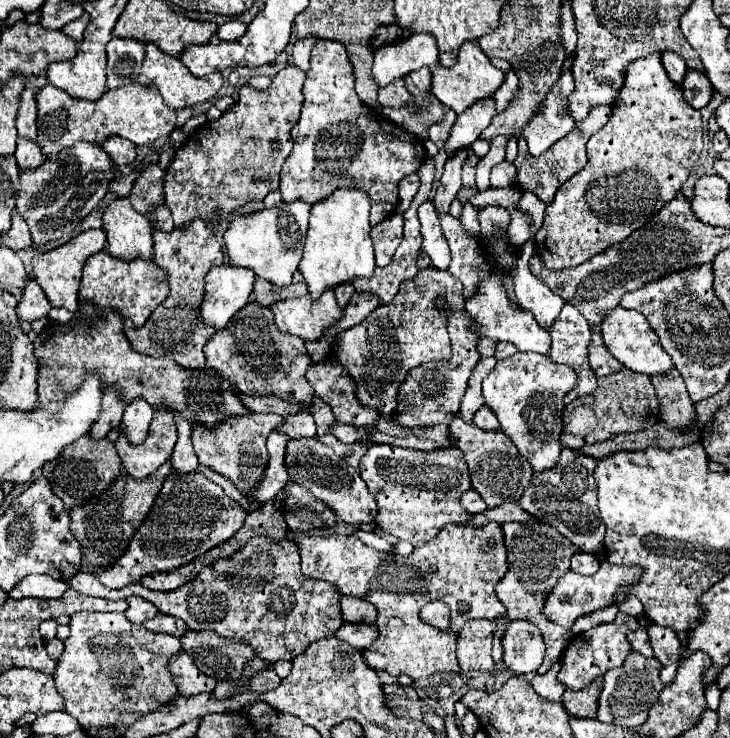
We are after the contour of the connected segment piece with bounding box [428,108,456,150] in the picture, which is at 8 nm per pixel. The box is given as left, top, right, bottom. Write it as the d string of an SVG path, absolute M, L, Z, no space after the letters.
M446 108L446 110L444 110L444 118L442 118L436 126L432 126L432 128L428 130L430 140L438 146L438 150L444 148L444 138L448 138L448 132L450 132L450 128L454 126L454 120L456 120L456 112L450 110L450 108Z

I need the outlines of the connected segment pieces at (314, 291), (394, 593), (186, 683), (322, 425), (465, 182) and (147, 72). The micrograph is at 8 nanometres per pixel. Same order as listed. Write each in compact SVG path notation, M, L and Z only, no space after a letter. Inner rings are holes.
M348 188L336 190L326 198L326 202L312 206L304 258L300 262L300 272L308 284L308 294L312 300L318 300L326 288L336 288L340 284L354 282L356 278L372 278L376 264L368 212L368 194Z
M448 524L434 540L418 544L406 558L366 546L356 534L296 534L292 536L292 542L298 546L302 558L302 574L306 578L326 580L334 584L340 594L356 596L376 606L378 640L362 650L364 662L374 670L384 670L392 676L406 674L412 680L428 678L436 672L454 678L460 674L456 662L456 636L462 626L474 616L494 618L504 614L504 608L494 594L496 582L508 570L500 524ZM434 600L440 600L450 608L450 626L446 630L430 626L418 616L420 608Z
M186 652L172 658L168 670L172 670L172 678L180 690L180 696L184 698L198 696L202 692L212 692L216 686L216 678L208 678L206 674L202 674Z
M318 396L312 398L312 404L310 406L312 406L312 416L314 416L314 422L318 426L318 432L320 434L326 434L332 428L332 424L336 422L330 406L326 402L322 402Z
M468 150L468 158L464 162L464 168L462 168L462 186L464 188L474 188L474 172L476 172L476 164L478 164L478 156Z
M146 44L146 56L144 56L144 64L142 64L138 82L142 86L156 86L160 90L166 106L170 106L172 110L180 110L180 108L188 108L188 106L196 106L196 104L214 100L218 90L224 84L224 78L222 78L222 74L212 74L212 80L196 78L196 76L188 74L188 68L182 64L180 58L172 58L172 56L164 54L158 46Z

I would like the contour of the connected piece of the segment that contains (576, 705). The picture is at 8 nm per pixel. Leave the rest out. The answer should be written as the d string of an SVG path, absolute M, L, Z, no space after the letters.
M596 678L596 682L592 682L592 686L586 686L584 690L578 692L566 690L562 704L574 718L596 718L600 690L602 690L602 678Z

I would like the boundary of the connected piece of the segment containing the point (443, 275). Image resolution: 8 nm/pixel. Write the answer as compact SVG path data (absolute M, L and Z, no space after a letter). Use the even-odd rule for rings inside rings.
M430 266L428 270L420 270L416 274L416 278L402 282L398 294L388 304L378 306L366 320L362 320L360 324L334 336L334 340L332 340L334 356L342 364L342 368L350 374L350 378L354 380L356 398L362 406L378 410L380 418L390 416L396 408L398 388L412 368L416 368L424 362L430 362L430 360L448 360L452 356L452 346L450 346L450 338L448 338L448 330L446 330L446 326L448 326L446 310L464 310L462 286L450 272L442 272L434 266ZM438 296L444 298L442 310L438 310L438 306L436 306Z

